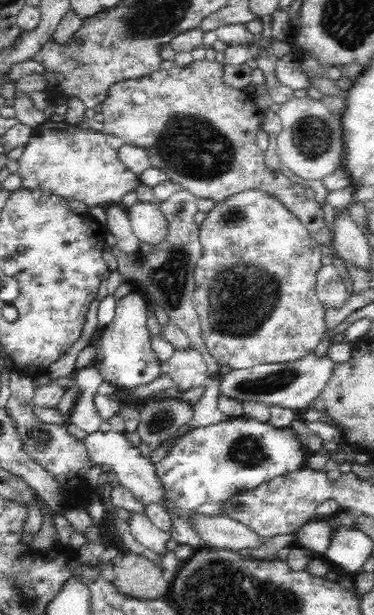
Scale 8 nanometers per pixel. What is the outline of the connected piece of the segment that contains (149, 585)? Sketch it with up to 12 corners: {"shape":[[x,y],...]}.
{"shape":[[124,551],[109,579],[136,599],[167,598],[170,582],[150,559]]}

